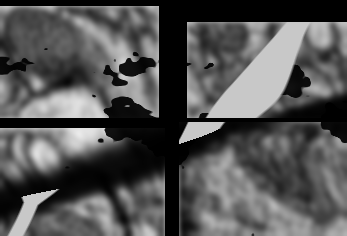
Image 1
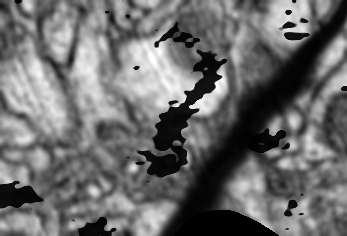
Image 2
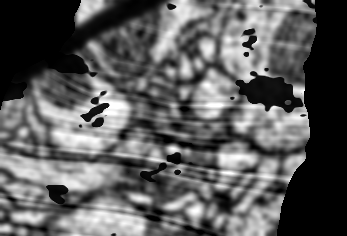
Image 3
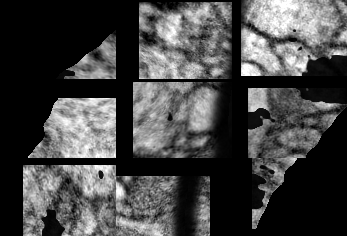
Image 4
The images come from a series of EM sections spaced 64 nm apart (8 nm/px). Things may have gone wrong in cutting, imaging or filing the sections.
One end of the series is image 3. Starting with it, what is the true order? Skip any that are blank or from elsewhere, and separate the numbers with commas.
3, 2, 4, 1

